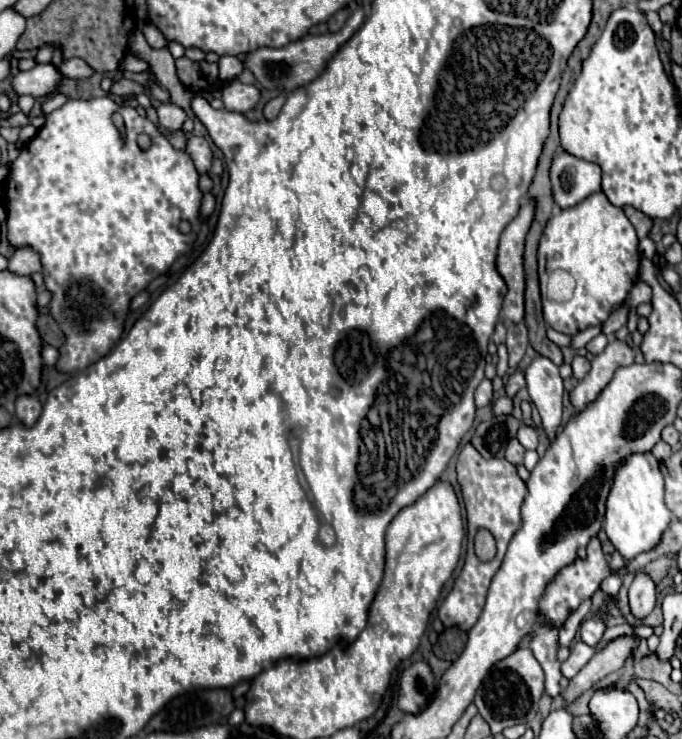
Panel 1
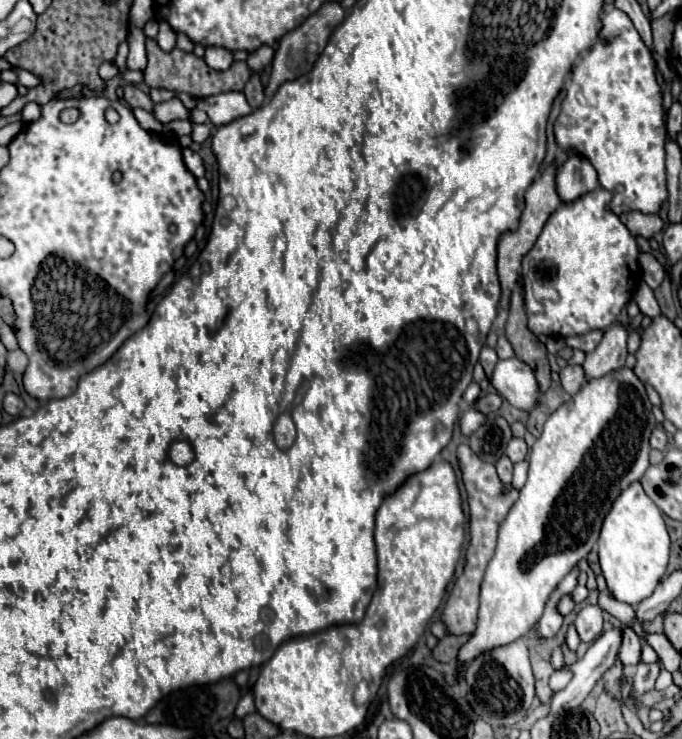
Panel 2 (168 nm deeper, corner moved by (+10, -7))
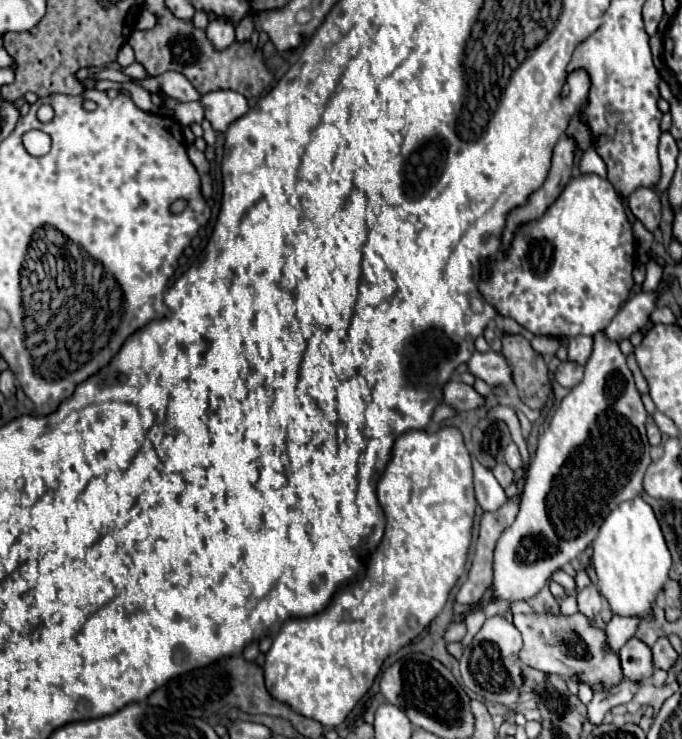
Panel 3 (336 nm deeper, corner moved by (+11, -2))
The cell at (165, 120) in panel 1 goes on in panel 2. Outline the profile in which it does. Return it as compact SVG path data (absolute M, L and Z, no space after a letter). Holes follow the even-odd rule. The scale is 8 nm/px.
M173 97L173 99L165 101L165 103L155 105L155 113L153 115L155 115L157 121L169 123L169 121L175 121L175 119L187 119L189 111L185 109L185 105L177 97Z

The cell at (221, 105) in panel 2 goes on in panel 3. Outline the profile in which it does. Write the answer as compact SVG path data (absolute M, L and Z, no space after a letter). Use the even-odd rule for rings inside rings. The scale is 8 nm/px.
M216 90L200 98L206 120L216 132L224 132L236 118L248 112L248 100L234 90Z

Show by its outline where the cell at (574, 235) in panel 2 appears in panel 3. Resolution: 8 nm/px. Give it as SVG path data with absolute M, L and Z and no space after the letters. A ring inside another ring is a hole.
M596 174L574 176L540 220L528 222L516 232L508 256L498 264L494 262L492 278L482 278L478 286L480 294L508 318L512 318L512 260L516 260L516 322L522 328L554 338L572 338L578 334L594 336L604 330L634 286L634 236L614 186Z

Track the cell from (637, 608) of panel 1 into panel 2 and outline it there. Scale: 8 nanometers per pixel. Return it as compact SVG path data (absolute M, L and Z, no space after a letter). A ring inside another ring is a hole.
M625 629L619 659L621 659L623 667L631 667L631 665L637 665L641 661L641 643L639 643L639 637L633 629Z

